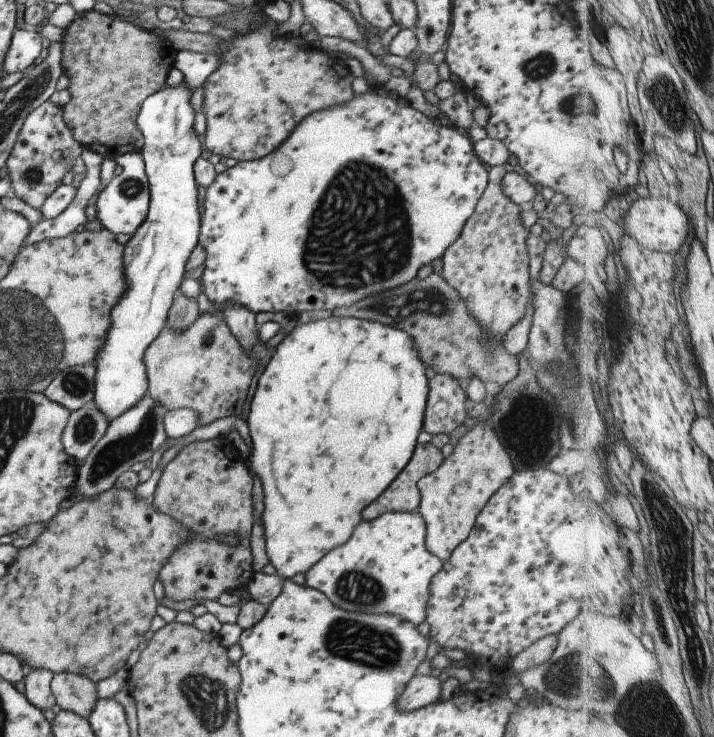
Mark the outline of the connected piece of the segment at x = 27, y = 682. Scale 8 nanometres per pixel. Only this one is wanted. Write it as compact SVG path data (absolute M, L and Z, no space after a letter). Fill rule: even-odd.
M31 668L23 677L24 696L42 713L49 710L54 704L54 698L50 691L50 680L53 674L43 668Z

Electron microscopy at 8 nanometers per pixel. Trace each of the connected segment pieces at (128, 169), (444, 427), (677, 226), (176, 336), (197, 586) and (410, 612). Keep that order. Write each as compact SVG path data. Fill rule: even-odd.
M139 153L116 155L113 159L117 166L121 166L121 172L112 177L99 192L94 205L96 220L111 234L131 236L145 220L148 211L148 180Z
M436 373L428 380L427 388L422 429L432 435L448 435L467 414L465 391L455 378Z
M638 198L623 216L622 226L631 238L635 238L641 246L649 248L653 252L672 254L687 242L691 222L685 210L676 202L671 202L667 198Z
M203 312L202 314L199 314L197 318L185 328L185 330L183 330L183 328L181 328L181 330L179 330L179 328L177 328L177 330L171 330L171 328L165 327L161 330L159 336L147 346L147 350L143 352L143 366L145 366L145 372L147 372L147 391L149 396L151 396L151 398L153 398L153 400L155 400L155 402L166 411L181 410L182 408L195 410L195 412L197 412L197 426L204 426L227 416L239 416L243 410L243 406L249 406L249 384L256 367L258 366L258 362L267 348L267 342L261 342L261 340L259 340L259 337L263 336L259 331L259 328L257 328L257 333L258 334L255 336L255 342L253 342L253 346L251 346L251 350L245 352L245 350L239 346L239 342L237 342L237 338L233 336L233 332L231 332L227 324L225 324L225 320L223 320L222 316L217 313Z
M223 436L194 441L181 447L161 470L152 498L150 498L151 508L167 514L169 518L173 518L175 522L179 522L181 526L185 526L191 532L191 538L187 542L183 542L177 550L173 550L169 554L167 562L157 572L164 596L171 602L215 601L219 594L244 588L252 579L254 571L251 569L249 535L253 524L253 502L251 502L253 480L248 468L241 461L233 459L235 454L237 454L237 450ZM223 534L232 535L237 539L237 543L230 546L215 539Z
M384 512L371 522L361 519L345 544L329 550L319 562L304 572L303 584L325 594L333 606L345 612L399 616L417 626L425 620L429 582L441 570L443 563L425 548L425 524L416 512Z

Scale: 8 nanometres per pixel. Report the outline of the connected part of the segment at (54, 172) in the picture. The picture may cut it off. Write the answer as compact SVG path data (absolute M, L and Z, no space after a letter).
M49 101L31 110L3 166L7 168L5 174L9 177L11 195L35 209L41 208L41 204L53 194L53 190L61 185L61 178L71 170L71 166L85 149L71 136L61 110L61 106Z

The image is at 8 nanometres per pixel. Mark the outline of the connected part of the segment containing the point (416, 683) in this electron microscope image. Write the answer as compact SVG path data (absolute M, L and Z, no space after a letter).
M413 676L406 684L403 694L397 698L397 710L399 712L413 712L426 704L432 703L441 692L441 680L435 676Z

